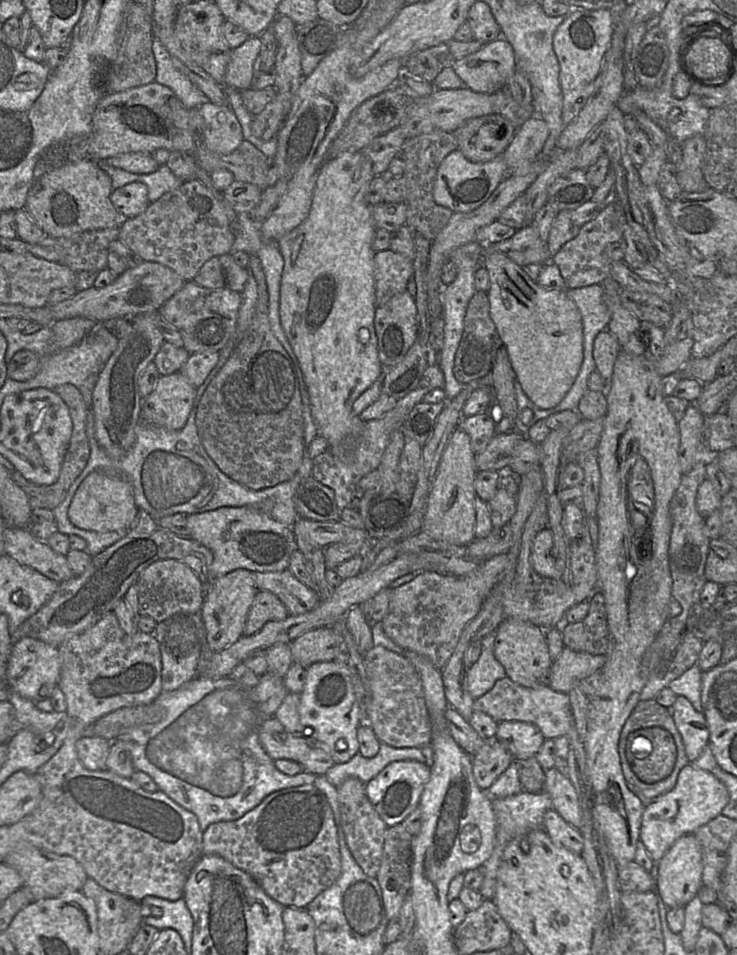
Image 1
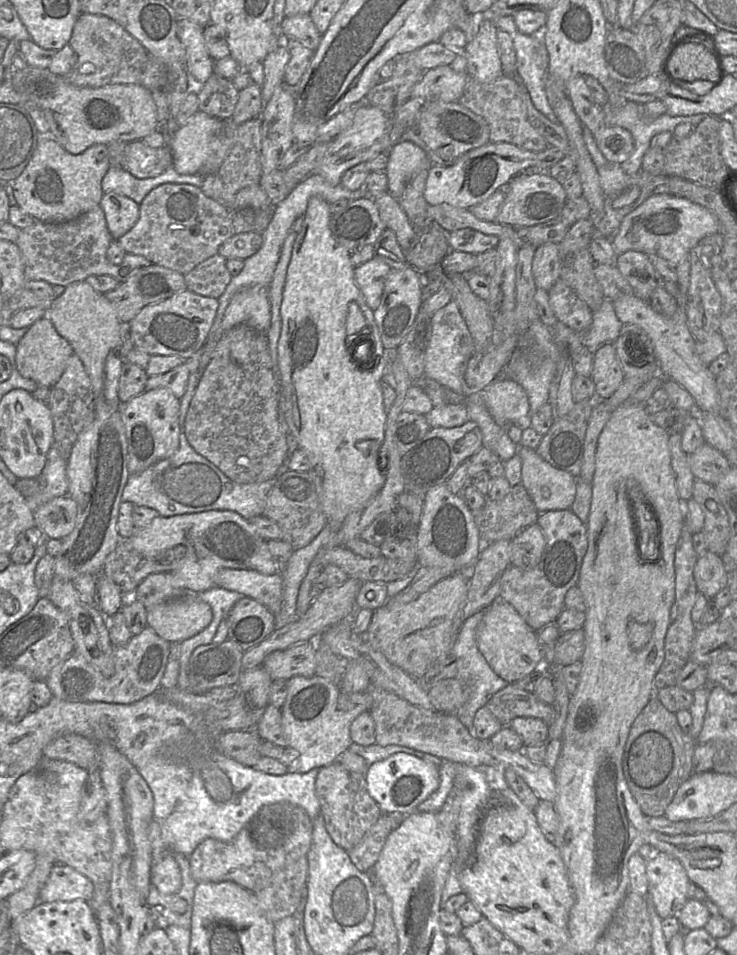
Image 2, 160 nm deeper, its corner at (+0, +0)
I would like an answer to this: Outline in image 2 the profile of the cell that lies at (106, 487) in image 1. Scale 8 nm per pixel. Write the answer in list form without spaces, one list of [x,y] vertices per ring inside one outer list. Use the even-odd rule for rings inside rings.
[[[68,495],[53,498],[33,507],[34,525],[47,538],[62,538],[75,528],[78,507]]]

